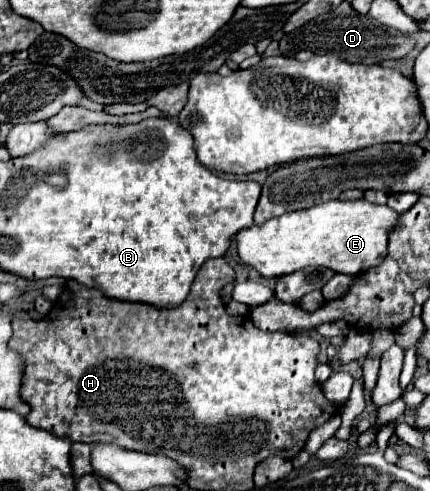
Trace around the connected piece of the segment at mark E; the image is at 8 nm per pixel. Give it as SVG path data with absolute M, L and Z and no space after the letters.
M328 200L324 204L316 204L306 210L288 212L278 218L270 218L262 226L246 228L236 234L236 246L240 260L258 270L264 278L278 278L282 274L290 274L308 266L324 266L338 274L358 276L360 272L378 266L386 258L388 236L396 226L398 226L398 212L394 212L388 206L378 206L368 200L352 200L352 202Z

